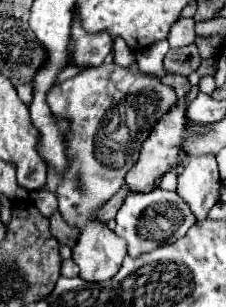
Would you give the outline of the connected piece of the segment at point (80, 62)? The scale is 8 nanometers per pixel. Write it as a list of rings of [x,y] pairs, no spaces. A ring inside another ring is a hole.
[[[80,16],[72,22],[72,42],[74,42],[74,54],[72,64],[76,66],[100,66],[104,58],[112,52],[112,38],[108,32],[86,32],[82,28]]]

